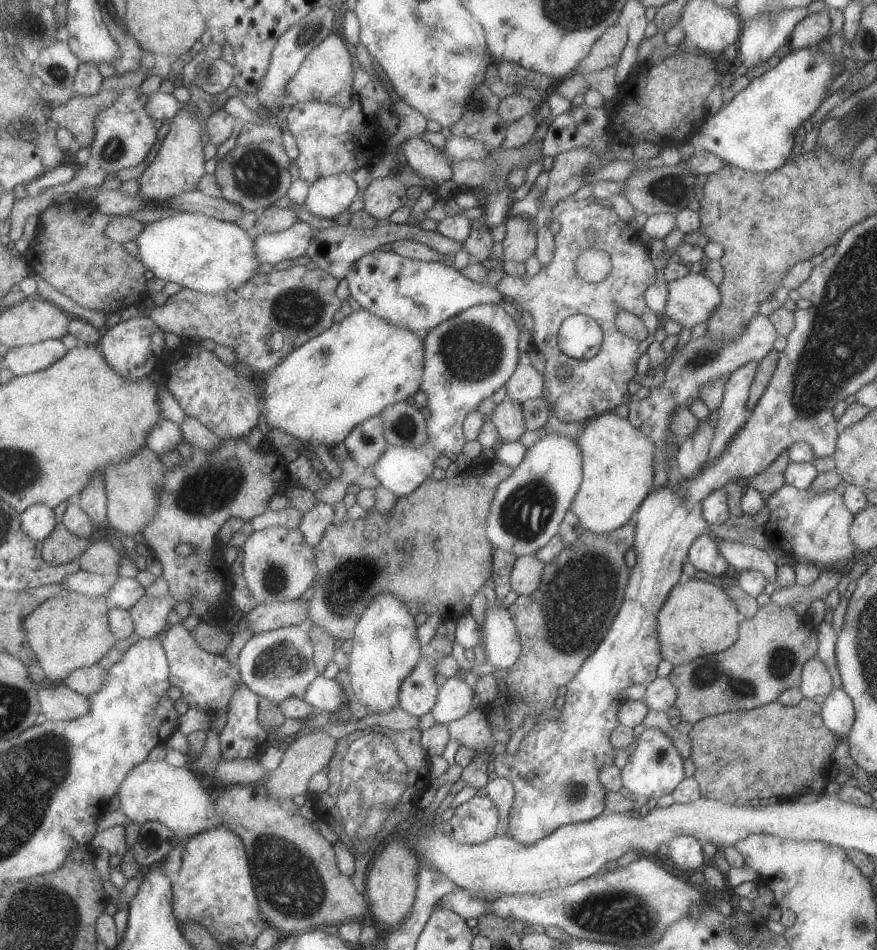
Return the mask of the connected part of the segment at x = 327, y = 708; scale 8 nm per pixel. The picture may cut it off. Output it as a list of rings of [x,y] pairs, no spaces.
[[[318,675],[307,687],[302,697],[316,712],[334,714],[339,708],[347,705],[344,690],[334,679],[326,680]]]

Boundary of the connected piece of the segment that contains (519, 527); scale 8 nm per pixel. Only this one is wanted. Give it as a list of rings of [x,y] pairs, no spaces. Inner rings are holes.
[[[551,434],[531,445],[526,447],[523,461],[495,488],[484,527],[484,536],[493,549],[507,550],[516,556],[533,555],[557,533],[582,480],[581,456],[576,440]]]

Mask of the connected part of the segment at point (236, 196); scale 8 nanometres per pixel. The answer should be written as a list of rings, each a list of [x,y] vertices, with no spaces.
[[[258,141],[247,145],[236,145],[216,164],[214,172],[222,200],[237,204],[244,213],[260,213],[270,205],[286,197],[292,182],[288,168],[292,162],[280,141]]]

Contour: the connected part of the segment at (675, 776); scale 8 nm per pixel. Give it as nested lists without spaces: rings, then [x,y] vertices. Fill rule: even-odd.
[[[645,729],[635,736],[627,763],[619,772],[622,791],[634,799],[642,797],[644,800],[669,795],[684,778],[682,762],[671,740],[665,734],[659,730]]]

